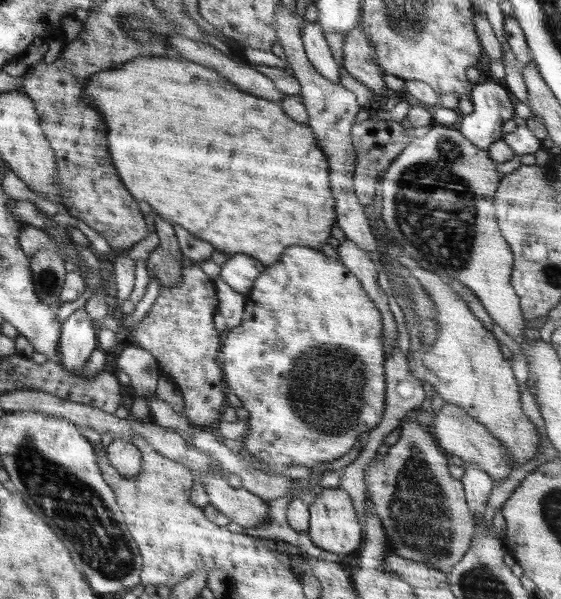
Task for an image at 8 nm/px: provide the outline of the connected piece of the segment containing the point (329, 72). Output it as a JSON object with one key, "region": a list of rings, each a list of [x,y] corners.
{"region":[[[306,22],[302,30],[302,43],[307,60],[321,76],[332,82],[341,78],[341,70],[328,48],[325,34],[318,23]]]}

